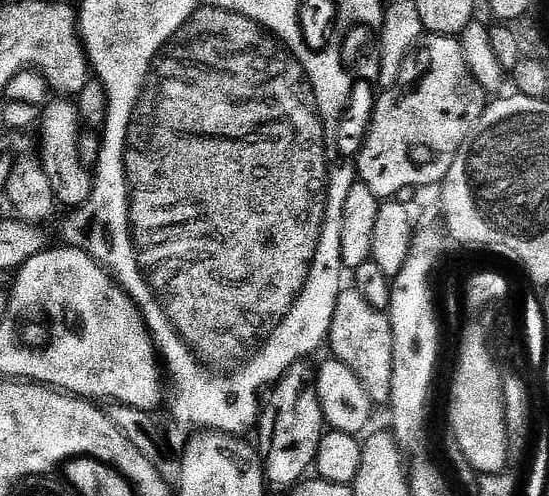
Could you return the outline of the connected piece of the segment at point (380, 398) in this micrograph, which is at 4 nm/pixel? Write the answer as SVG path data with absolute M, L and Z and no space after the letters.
M342 290L335 305L327 347L333 350L330 351L332 358L348 363L357 372L368 387L374 404L388 404L393 376L393 326L384 310L369 303L360 290Z

